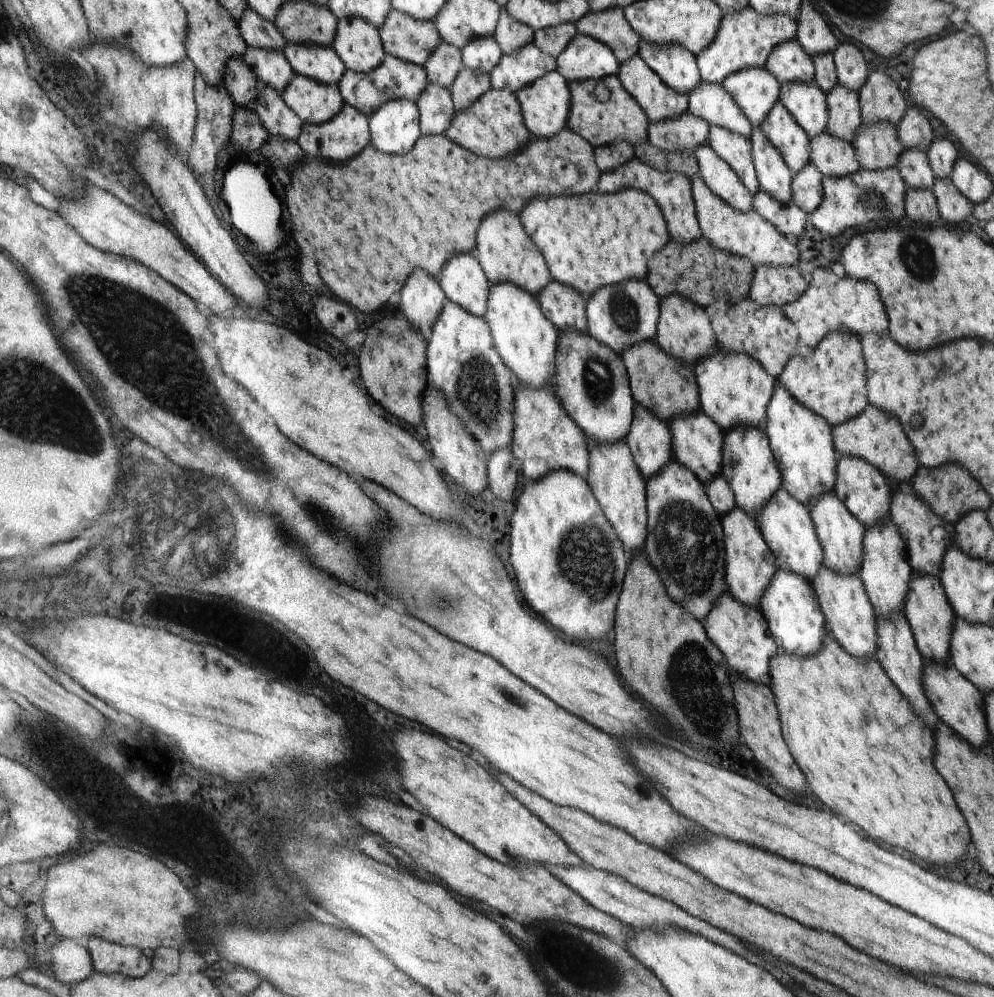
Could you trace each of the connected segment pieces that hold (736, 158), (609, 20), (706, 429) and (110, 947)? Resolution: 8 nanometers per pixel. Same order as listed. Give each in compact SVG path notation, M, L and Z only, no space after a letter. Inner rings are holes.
M709 125L707 144L733 168L752 194L759 189L749 139L724 127Z
M622 7L590 10L575 25L578 33L590 35L614 50L620 64L628 61L640 48L641 35L633 29Z
M698 409L691 413L682 413L671 421L673 429L673 449L675 460L686 465L706 484L713 476L720 474L724 463L724 430L704 411Z
M92 938L88 940L87 949L95 970L105 975L120 973L140 978L152 968L152 960L148 960L138 948L118 946L102 938Z

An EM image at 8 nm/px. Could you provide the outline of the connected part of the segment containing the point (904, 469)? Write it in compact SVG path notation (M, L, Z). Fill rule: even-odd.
M869 404L866 407L866 414L860 414L858 418L852 418L850 422L834 426L833 433L835 446L843 456L866 459L897 485L911 482L916 476L917 469L920 468L914 448L910 440L906 438L900 422L892 414L882 412L876 406Z

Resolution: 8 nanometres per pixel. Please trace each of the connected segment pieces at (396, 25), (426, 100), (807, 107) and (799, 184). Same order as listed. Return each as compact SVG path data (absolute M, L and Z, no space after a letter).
M392 9L380 28L386 56L394 55L403 61L423 65L442 40L434 21L417 19Z
M429 83L417 100L420 110L421 134L445 134L456 113L449 88Z
M815 82L781 83L780 100L806 130L810 140L827 130L826 95Z
M806 164L791 182L791 201L808 214L820 206L823 199L823 174L818 172L815 164Z

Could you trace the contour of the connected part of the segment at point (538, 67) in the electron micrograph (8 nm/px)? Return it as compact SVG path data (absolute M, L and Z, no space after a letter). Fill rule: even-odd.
M534 42L521 46L518 50L510 54L503 54L501 59L493 66L491 70L492 88L510 89L516 92L518 88L525 87L531 82L537 81L544 74L557 68L557 59L551 54L542 52Z

